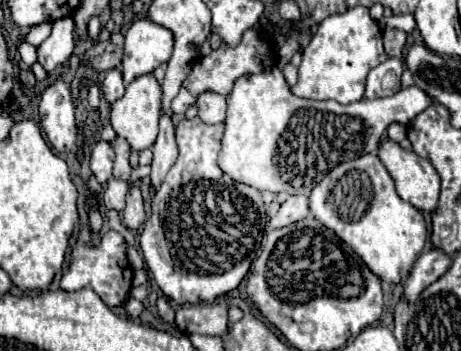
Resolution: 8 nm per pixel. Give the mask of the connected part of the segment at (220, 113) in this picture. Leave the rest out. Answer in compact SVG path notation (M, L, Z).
M214 91L200 93L196 107L198 107L198 117L204 123L222 123L226 119L226 97Z

